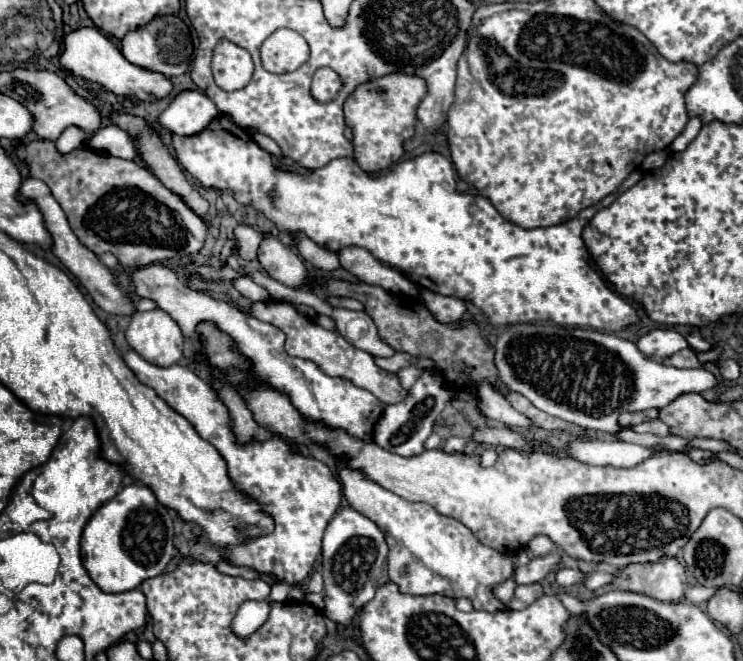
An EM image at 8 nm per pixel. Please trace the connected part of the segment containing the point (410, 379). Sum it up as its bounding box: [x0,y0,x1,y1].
[396,366,422,388]

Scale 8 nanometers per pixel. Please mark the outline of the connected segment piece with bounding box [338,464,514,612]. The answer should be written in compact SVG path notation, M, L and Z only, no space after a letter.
M338 464L338 478L348 504L374 520L384 532L390 548L388 578L390 582L396 582L402 594L444 594L454 600L470 598L476 610L506 610L492 590L494 586L512 578L514 562L510 556L484 546L462 522L436 514L436 510L432 510L432 506L426 502L408 502L376 482L366 480L356 470Z

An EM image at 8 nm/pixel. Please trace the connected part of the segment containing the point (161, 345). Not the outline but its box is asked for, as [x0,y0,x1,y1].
[126,308,184,366]

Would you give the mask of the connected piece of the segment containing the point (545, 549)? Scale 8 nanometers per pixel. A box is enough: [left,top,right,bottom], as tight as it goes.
[526,536,554,558]

